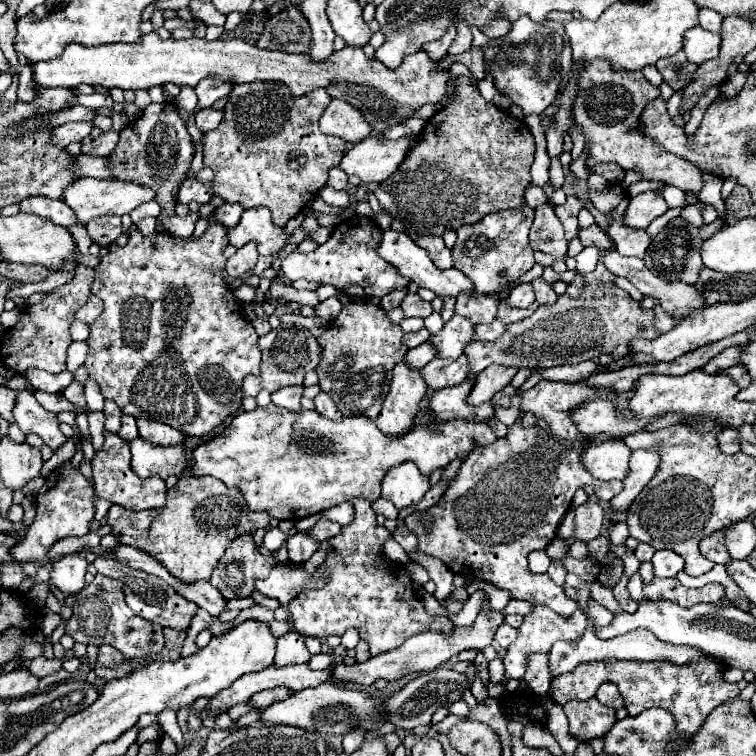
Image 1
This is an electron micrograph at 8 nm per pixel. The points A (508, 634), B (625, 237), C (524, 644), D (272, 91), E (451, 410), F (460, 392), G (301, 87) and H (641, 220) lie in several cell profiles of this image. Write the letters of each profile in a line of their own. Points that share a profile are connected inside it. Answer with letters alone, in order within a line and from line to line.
A
B
C
D
E F
G
H

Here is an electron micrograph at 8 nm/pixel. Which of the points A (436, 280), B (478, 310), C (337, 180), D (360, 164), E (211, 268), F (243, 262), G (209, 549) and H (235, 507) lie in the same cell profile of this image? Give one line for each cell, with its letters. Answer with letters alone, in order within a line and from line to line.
A
B
C
D
E
F
G H

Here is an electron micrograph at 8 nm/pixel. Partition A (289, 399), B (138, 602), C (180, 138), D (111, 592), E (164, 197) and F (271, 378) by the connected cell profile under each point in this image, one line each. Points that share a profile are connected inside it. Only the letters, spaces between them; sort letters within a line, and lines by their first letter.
A
B
C E
D
F

